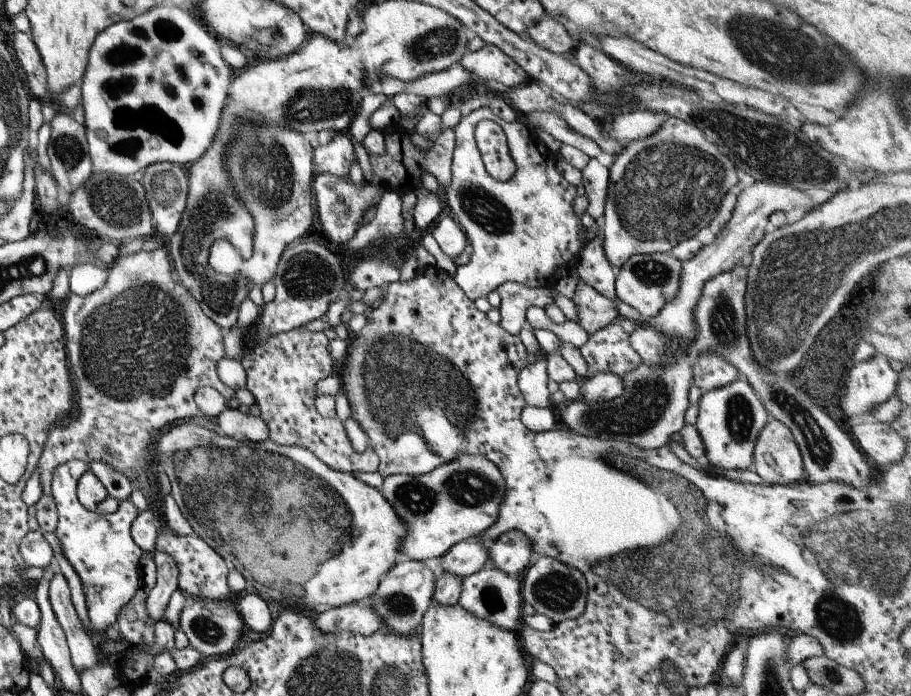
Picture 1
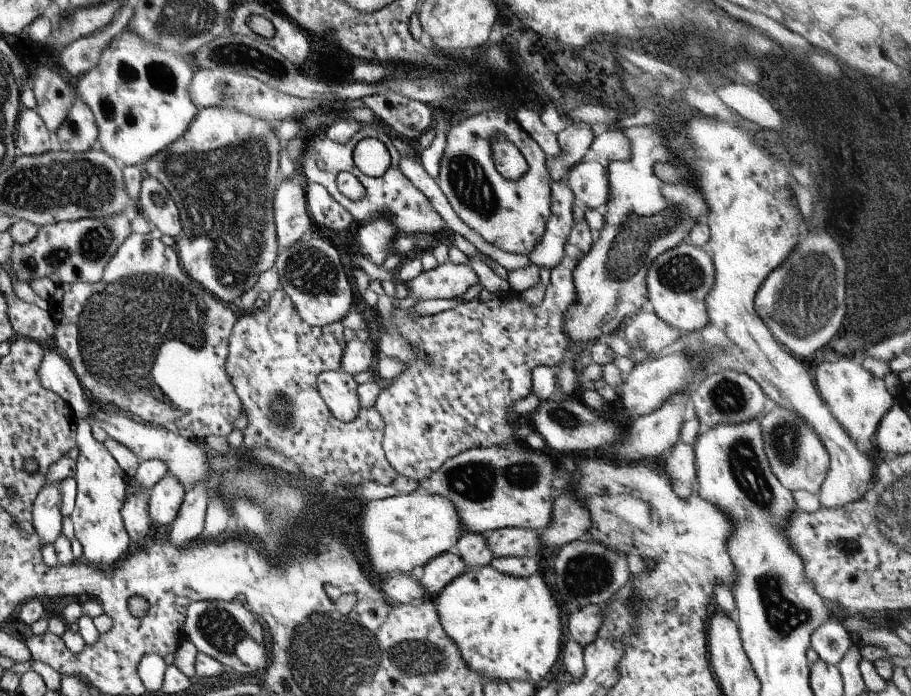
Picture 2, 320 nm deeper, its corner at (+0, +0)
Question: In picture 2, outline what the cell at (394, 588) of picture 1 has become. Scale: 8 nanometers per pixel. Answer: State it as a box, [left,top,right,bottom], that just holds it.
[413,552,466,598]

